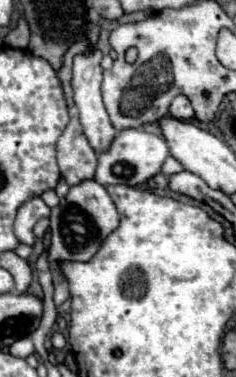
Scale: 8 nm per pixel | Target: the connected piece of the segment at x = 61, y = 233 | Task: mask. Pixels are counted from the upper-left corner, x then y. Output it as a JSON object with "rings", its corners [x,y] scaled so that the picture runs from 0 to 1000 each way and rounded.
{"rings":[[[352,477],[343,488],[301,493],[292,515],[258,525],[258,536],[216,552],[216,658],[208,658],[208,700],[225,721],[233,753],[233,812],[258,812],[292,790],[292,753],[250,716],[250,690],[335,690],[369,695],[419,663],[428,642],[504,599],[504,568],[470,520],[453,515],[445,493],[411,488],[403,477]]]}

